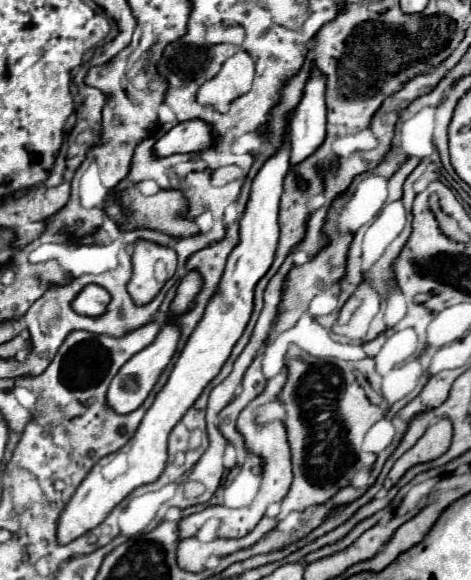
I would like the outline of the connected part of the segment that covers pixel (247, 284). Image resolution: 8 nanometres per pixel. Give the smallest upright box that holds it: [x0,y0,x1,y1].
[58,133,290,543]

